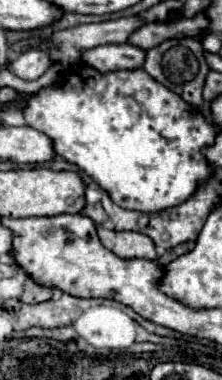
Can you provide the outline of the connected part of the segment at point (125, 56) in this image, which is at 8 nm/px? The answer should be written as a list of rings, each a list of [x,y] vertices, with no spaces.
[[[100,45],[86,49],[82,61],[98,71],[118,71],[118,69],[140,69],[144,65],[144,49],[122,45]]]

